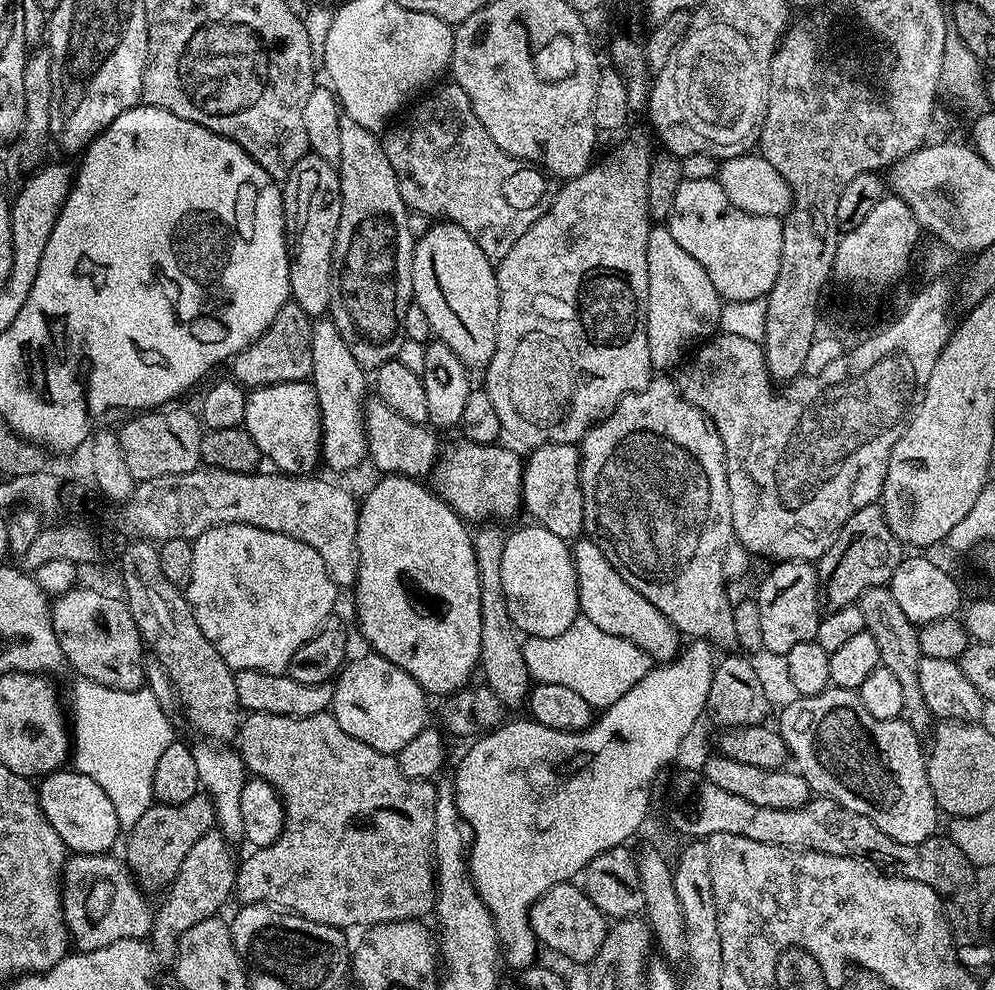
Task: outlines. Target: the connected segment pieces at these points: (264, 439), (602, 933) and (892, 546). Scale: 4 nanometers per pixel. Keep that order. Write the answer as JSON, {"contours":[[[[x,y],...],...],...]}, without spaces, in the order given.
{"contours":[[[[295,380],[271,384],[265,388],[254,388],[248,392],[246,414],[242,425],[254,438],[261,457],[273,464],[273,469],[290,476],[302,476],[313,471],[312,468],[322,456],[322,437],[320,435],[320,403],[316,389],[308,380]]],[[[565,882],[550,886],[542,898],[534,902],[534,906],[528,912],[537,939],[541,945],[553,948],[561,952],[568,960],[577,960],[578,963],[587,965],[602,950],[602,942],[606,942],[606,936],[610,927],[609,917],[603,910],[594,906],[594,902],[576,882]]],[[[869,506],[858,510],[842,526],[840,531],[845,548],[841,550],[840,557],[832,564],[828,576],[822,580],[822,596],[829,609],[850,606],[859,601],[861,594],[866,588],[883,588],[891,581],[894,570],[898,570],[901,560],[905,559],[906,548],[900,543],[899,538],[888,528],[888,523],[884,521],[884,513],[879,507]]]]}

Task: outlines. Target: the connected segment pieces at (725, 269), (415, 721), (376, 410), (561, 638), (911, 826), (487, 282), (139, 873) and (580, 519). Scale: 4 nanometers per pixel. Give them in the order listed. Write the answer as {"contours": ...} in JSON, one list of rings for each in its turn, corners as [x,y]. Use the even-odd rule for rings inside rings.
{"contours":[[[[719,179],[683,180],[678,186],[678,194],[674,194],[674,206],[667,213],[667,228],[678,242],[678,246],[686,250],[706,270],[710,281],[714,284],[718,295],[728,302],[750,302],[763,300],[778,278],[778,268],[782,266],[782,230],[783,223],[774,216],[746,214],[746,210],[738,210],[730,198],[726,198],[726,190],[722,190]]],[[[367,655],[349,659],[340,669],[334,680],[330,714],[350,738],[358,738],[358,742],[366,742],[379,752],[398,754],[406,742],[429,727],[429,697],[406,670],[381,656]]],[[[379,398],[367,401],[364,433],[368,439],[367,459],[372,459],[373,466],[380,474],[424,478],[427,472],[429,475],[435,469],[442,451],[442,444],[436,441],[437,433],[428,424],[410,422],[402,418],[402,414],[394,414],[394,410],[390,410],[390,406]]],[[[577,618],[562,634],[554,638],[527,637],[523,641],[528,675],[542,684],[557,684],[574,690],[594,710],[609,708],[626,690],[634,687],[650,671],[654,661],[634,642],[598,630],[594,622]]],[[[829,686],[826,691],[813,696],[792,698],[780,712],[778,731],[786,742],[795,771],[806,778],[809,789],[816,796],[829,796],[846,810],[870,818],[870,822],[874,822],[878,830],[890,834],[894,842],[917,844],[937,835],[938,809],[928,781],[926,752],[923,747],[920,749],[921,737],[907,720],[874,718],[866,711],[866,706],[862,706],[859,691]]],[[[436,222],[433,225],[433,228],[426,229],[421,236],[419,233],[416,240],[416,249],[412,255],[412,295],[414,303],[422,306],[422,310],[426,310],[426,318],[430,318],[430,326],[435,339],[442,341],[446,346],[450,346],[450,350],[454,350],[454,354],[458,354],[460,361],[468,365],[469,369],[483,369],[490,362],[490,358],[496,349],[496,327],[498,326],[498,310],[500,309],[500,295],[498,294],[498,282],[496,281],[496,270],[493,261],[488,261],[487,254],[480,249],[481,241],[470,235],[465,228],[447,222]]],[[[203,794],[190,798],[190,802],[153,803],[152,807],[146,810],[146,814],[142,814],[142,818],[138,818],[138,822],[127,833],[126,863],[135,876],[137,884],[145,890],[151,889],[150,887],[167,889],[178,874],[190,846],[194,846],[194,842],[198,842],[202,834],[213,831],[215,823],[216,815],[212,800]]],[[[542,444],[531,449],[524,463],[524,498],[526,512],[539,527],[575,541],[584,532],[584,495],[580,485],[580,450],[576,444]]]]}

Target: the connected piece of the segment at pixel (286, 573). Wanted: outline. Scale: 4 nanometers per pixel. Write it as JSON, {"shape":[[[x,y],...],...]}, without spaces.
{"shape":[[[249,524],[214,526],[192,541],[192,549],[194,570],[190,570],[186,595],[198,626],[202,626],[202,634],[210,638],[214,650],[218,650],[229,668],[236,672],[287,673],[290,658],[294,658],[298,646],[309,640],[335,609],[332,607],[336,604],[338,586],[332,581],[318,550],[286,534]]]}

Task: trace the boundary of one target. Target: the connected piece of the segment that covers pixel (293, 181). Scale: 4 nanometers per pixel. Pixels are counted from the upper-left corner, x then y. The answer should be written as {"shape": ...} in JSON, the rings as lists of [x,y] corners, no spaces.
{"shape":[[[309,154],[303,156],[283,181],[284,226],[291,240],[288,250],[290,266],[290,296],[306,314],[320,318],[332,306],[332,255],[336,241],[336,227],[342,214],[340,201],[340,173],[331,160]]]}

